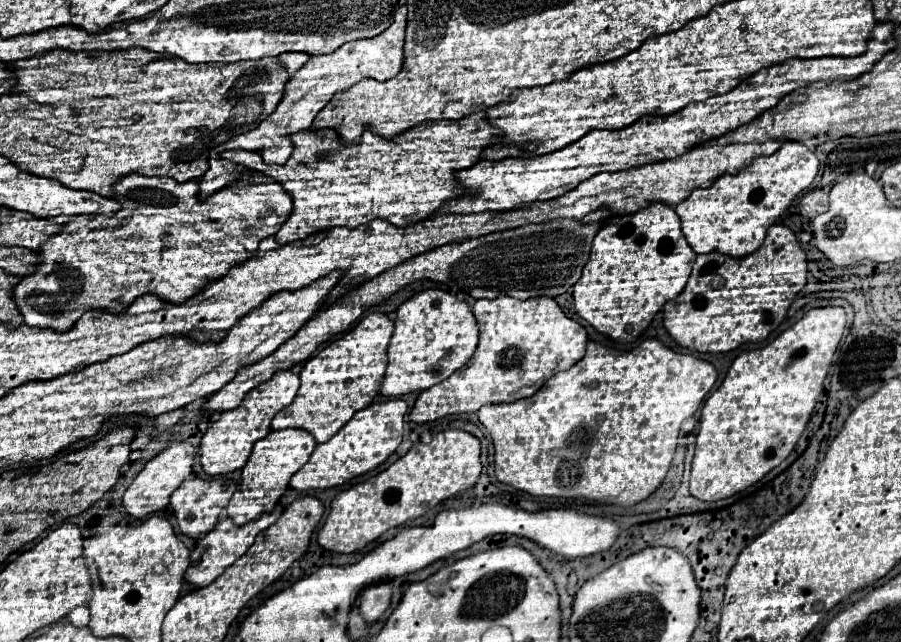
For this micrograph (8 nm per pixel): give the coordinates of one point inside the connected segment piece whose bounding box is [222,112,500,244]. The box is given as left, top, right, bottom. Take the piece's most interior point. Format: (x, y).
(332, 183)

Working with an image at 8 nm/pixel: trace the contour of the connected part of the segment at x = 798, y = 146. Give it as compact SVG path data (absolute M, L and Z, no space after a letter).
M784 142L772 156L760 156L736 174L718 176L710 188L696 188L676 206L682 232L696 254L722 252L742 258L758 250L766 230L818 174L818 158L802 142Z

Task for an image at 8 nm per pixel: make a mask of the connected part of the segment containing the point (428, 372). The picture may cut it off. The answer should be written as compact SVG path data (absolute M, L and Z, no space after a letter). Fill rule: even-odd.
M444 290L418 292L396 312L396 328L388 346L388 366L380 392L384 396L402 396L438 384L472 358L476 344L478 324L466 302Z

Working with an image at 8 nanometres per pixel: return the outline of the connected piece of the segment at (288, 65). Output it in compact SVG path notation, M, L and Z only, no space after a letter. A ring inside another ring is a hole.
M280 54L278 56L278 62L286 68L286 72L288 72L288 76L292 78L302 66L304 66L304 62L310 58L310 54Z

